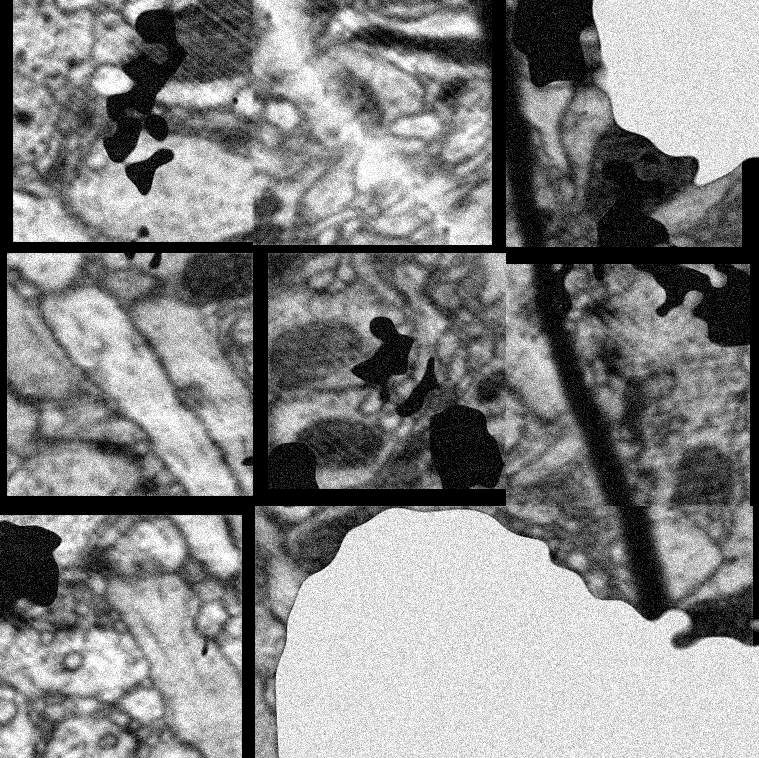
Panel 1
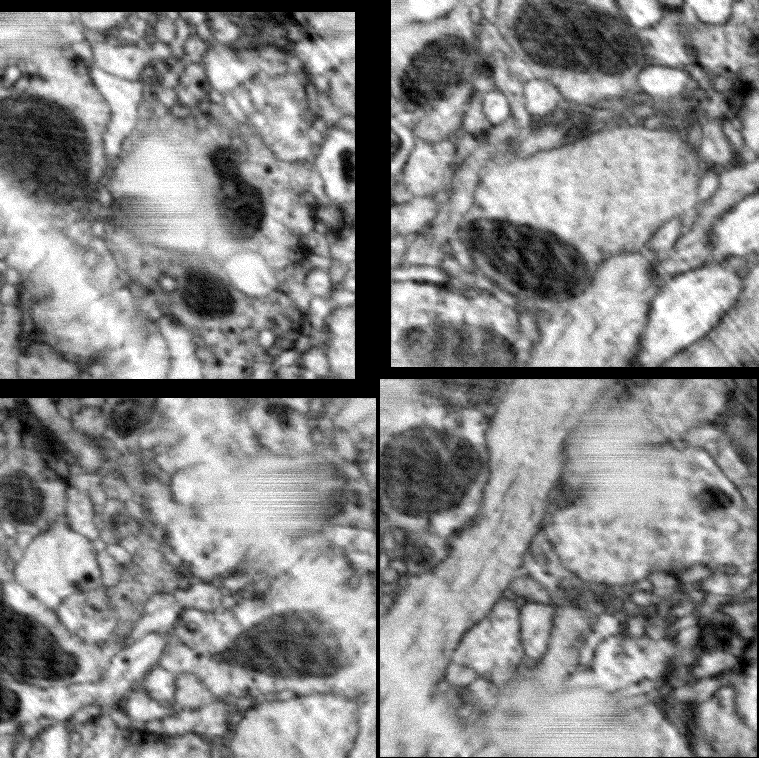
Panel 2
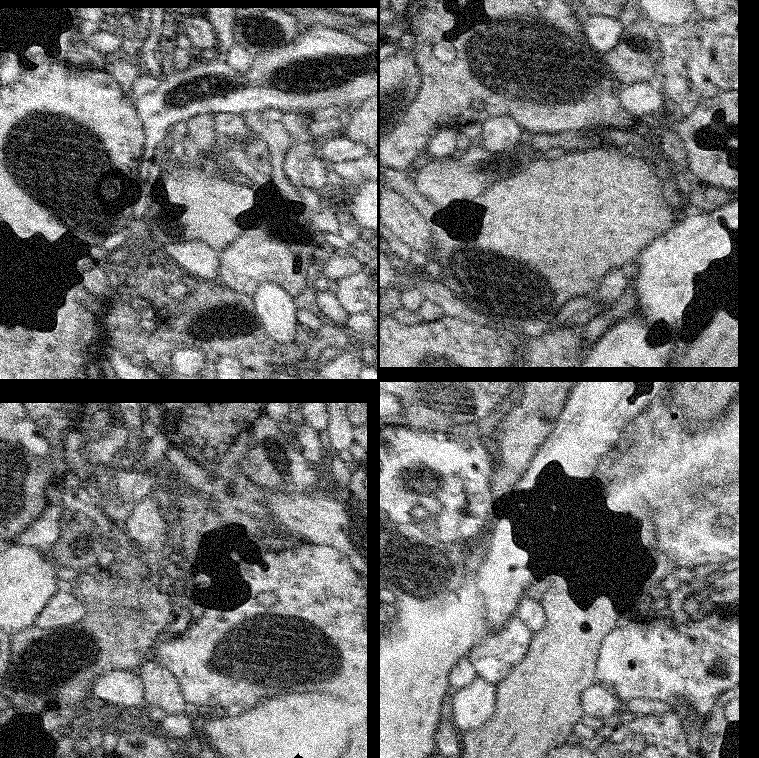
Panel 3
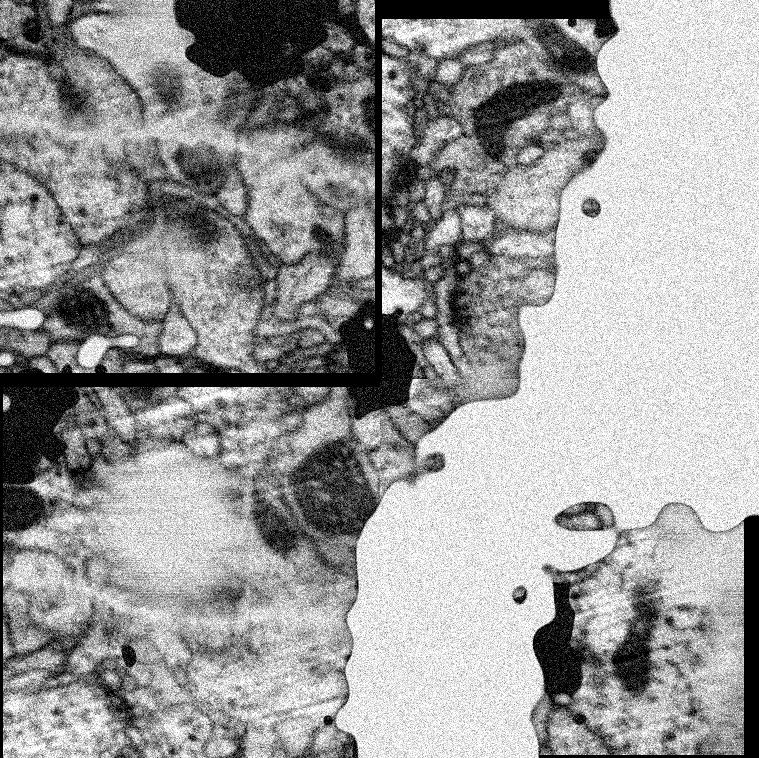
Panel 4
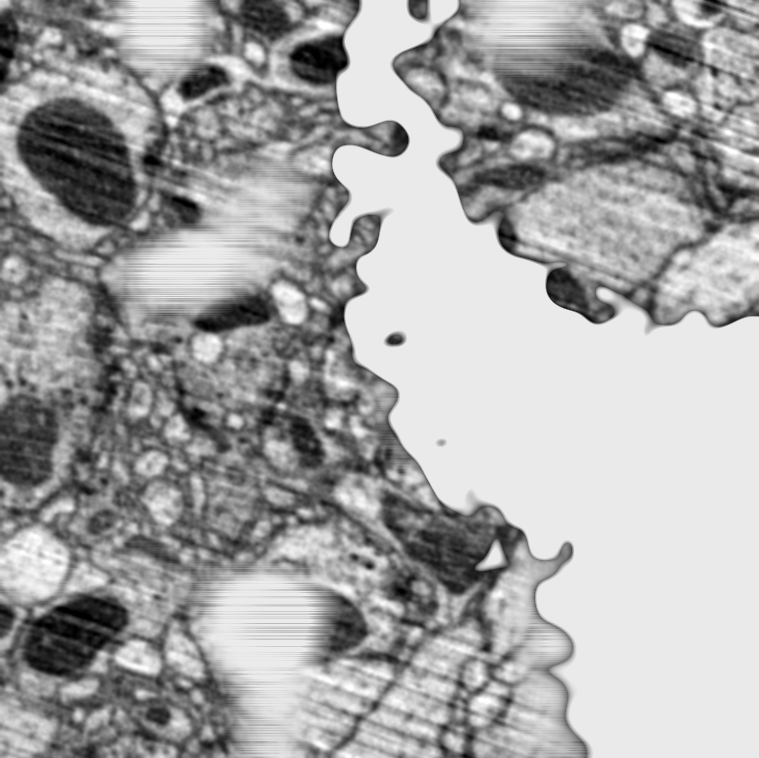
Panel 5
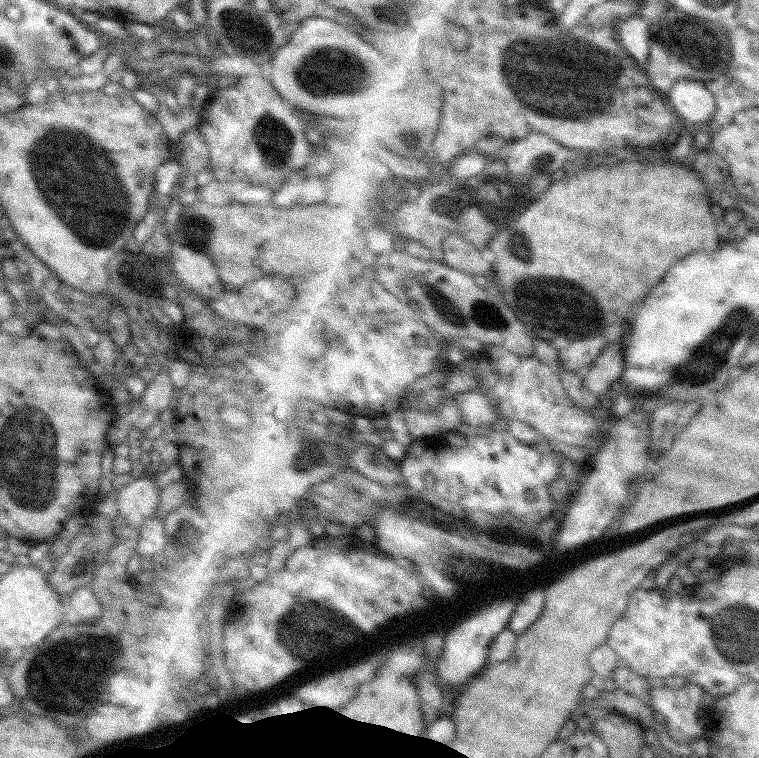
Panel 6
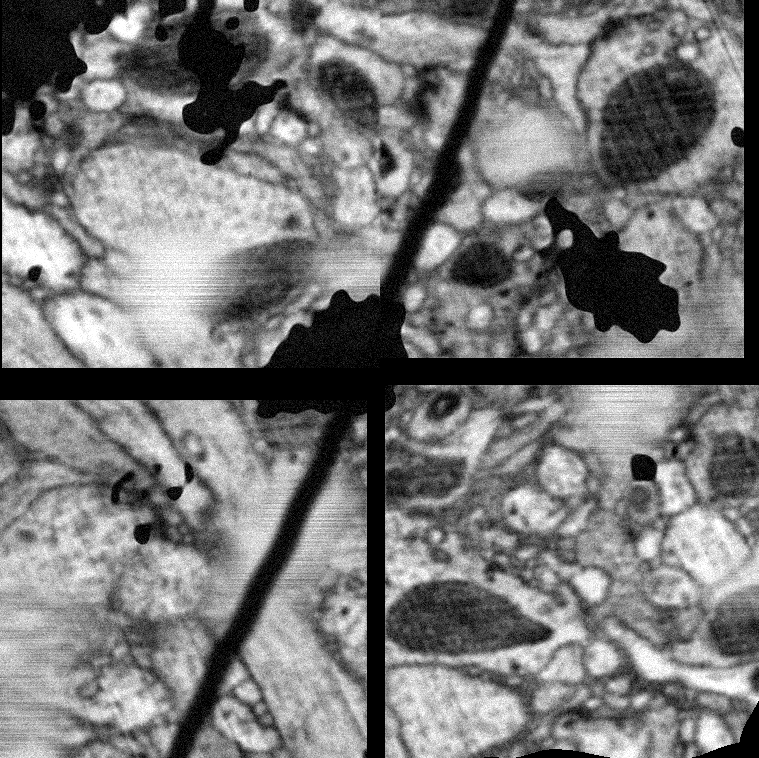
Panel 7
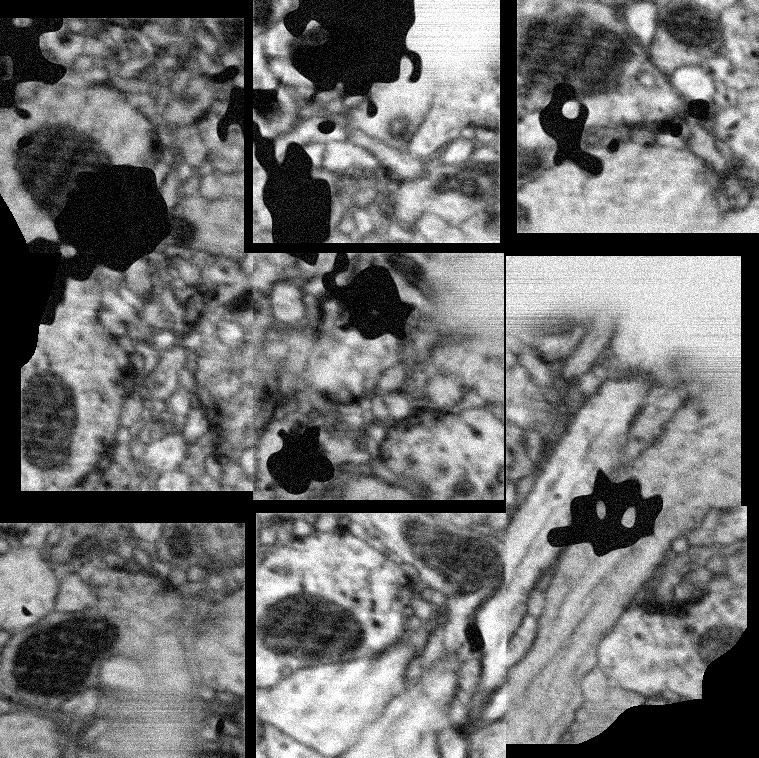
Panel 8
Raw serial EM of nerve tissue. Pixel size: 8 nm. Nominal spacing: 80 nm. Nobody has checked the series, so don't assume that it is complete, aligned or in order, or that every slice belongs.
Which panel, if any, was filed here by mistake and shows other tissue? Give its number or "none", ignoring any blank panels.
4

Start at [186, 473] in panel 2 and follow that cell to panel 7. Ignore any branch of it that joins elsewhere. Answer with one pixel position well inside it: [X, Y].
[561, 473]

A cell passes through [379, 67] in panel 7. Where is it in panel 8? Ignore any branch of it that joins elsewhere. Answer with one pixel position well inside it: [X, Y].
[393, 116]

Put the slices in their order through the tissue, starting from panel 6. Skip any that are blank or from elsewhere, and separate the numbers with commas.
6, 8, 5, 3, 1, 7, 2

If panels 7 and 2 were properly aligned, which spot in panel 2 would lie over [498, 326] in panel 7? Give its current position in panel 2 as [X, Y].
[190, 359]

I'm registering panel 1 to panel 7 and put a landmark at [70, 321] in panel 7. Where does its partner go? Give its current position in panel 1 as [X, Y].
[56, 304]

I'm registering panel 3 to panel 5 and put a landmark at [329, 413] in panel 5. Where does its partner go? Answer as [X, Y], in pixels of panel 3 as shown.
[305, 444]

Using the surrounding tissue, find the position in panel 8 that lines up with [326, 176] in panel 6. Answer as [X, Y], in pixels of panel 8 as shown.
[319, 146]

